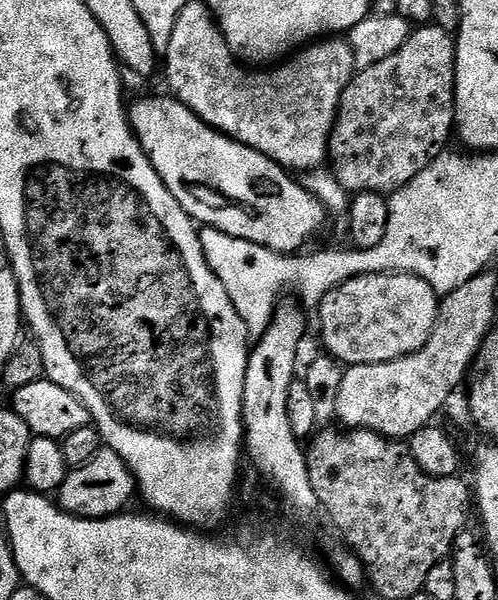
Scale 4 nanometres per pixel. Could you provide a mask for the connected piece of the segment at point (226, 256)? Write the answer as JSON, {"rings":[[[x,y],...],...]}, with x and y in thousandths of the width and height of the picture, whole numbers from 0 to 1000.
{"rings":[[[418,378],[402,383],[408,425],[440,458],[440,472],[456,478],[456,492],[464,492],[464,505],[472,505],[472,518],[480,518],[480,532],[496,545],[502,563],[522,565],[548,535],[548,525],[560,513],[564,493],[572,482],[590,475],[604,493],[602,507],[643,510],[645,502],[669,482],[679,482],[713,462],[747,455],[785,455],[785,445],[773,423],[773,405],[759,405],[743,415],[661,415],[655,422],[637,422],[631,428],[614,425],[574,425],[554,422],[520,405],[496,405],[496,398],[472,398],[438,382]]]}

